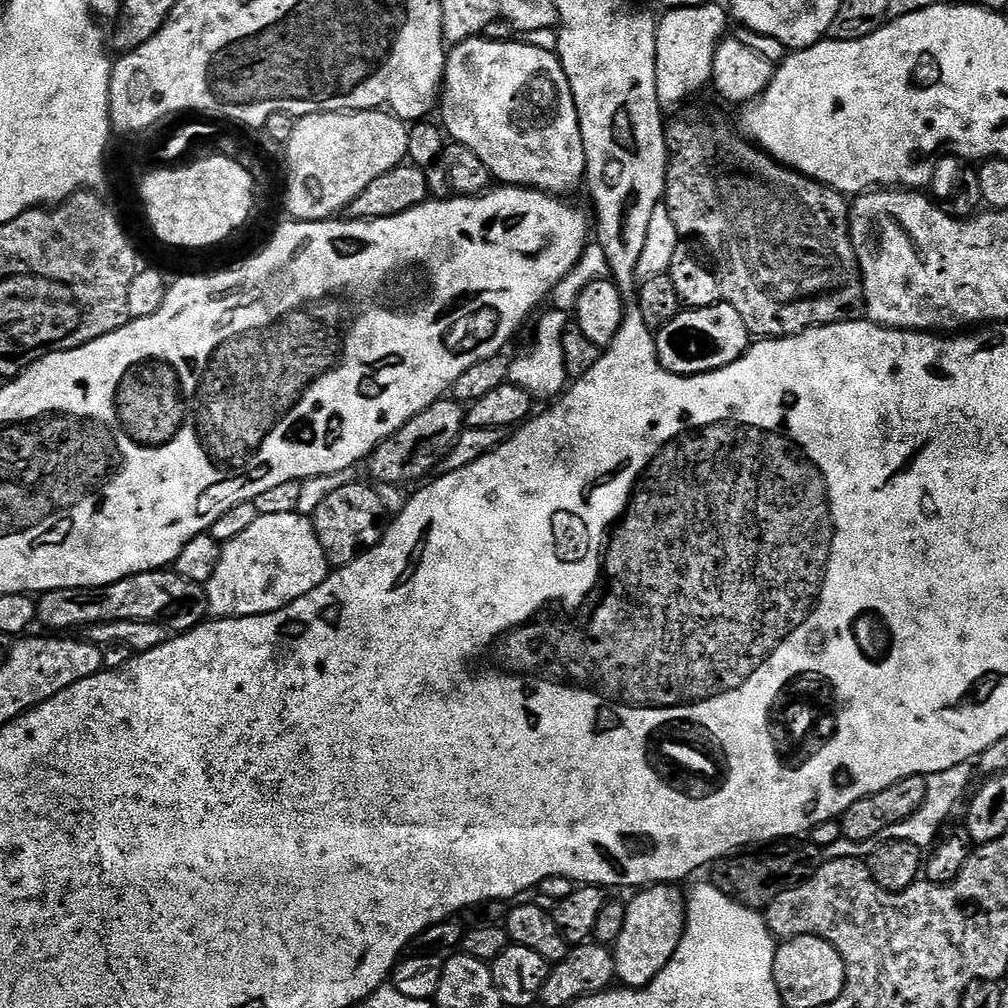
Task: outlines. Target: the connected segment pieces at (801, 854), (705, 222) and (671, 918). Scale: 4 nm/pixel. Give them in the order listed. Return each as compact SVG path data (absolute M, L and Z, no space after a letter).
M788 838L783 842L754 844L741 848L715 861L711 869L711 883L715 884L722 894L736 900L753 910L767 909L769 904L788 888L797 888L803 880L814 875L821 864L825 863L825 853L818 845L811 842L799 844L796 838Z
M685 111L677 115L667 125L668 134L668 184L664 188L663 207L667 208L674 226L681 234L697 232L704 239L704 244L716 255L720 263L720 299L725 304L734 306L738 314L742 314L742 322L746 322L749 333L756 338L779 338L797 336L808 328L818 328L822 324L840 324L843 320L859 317L865 311L864 277L860 274L858 258L854 254L852 240L848 236L848 209L850 200L845 193L834 190L830 186L811 180L794 169L780 164L773 156L762 148L757 148L751 140L745 138L735 127L728 124L711 124L708 120L700 120L696 112Z
M675 883L645 886L626 904L626 922L614 945L616 980L626 988L645 988L674 958L684 937L686 896Z

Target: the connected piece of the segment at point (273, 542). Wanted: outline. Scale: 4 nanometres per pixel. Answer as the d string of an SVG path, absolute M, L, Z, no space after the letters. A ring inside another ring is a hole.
M297 511L284 514L266 514L260 516L250 526L250 530L242 530L238 538L227 541L221 547L218 570L214 570L214 578L207 582L208 610L216 618L239 618L241 616L261 616L282 610L290 602L302 598L302 594L310 594L314 586L328 577L330 565L326 554L322 550L322 542L318 540L316 528L307 515L301 515ZM284 532L290 532L290 544L284 536Z

